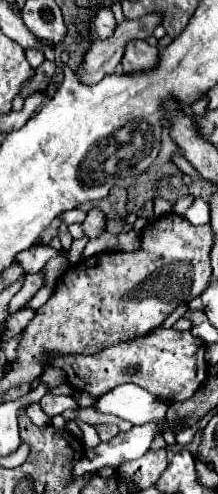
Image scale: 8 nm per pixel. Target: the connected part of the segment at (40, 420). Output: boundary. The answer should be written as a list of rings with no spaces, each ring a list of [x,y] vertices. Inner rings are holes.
[[[38,403],[28,405],[28,407],[24,409],[24,415],[26,415],[34,425],[48,425],[48,423],[50,423],[50,419],[44,415],[44,411],[40,409]]]

